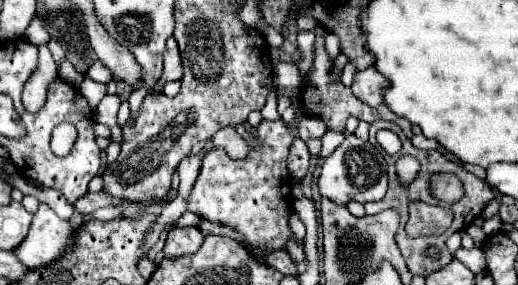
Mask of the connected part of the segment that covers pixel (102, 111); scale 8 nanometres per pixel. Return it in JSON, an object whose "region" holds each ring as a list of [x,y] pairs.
{"region":[[[106,95],[94,111],[94,121],[108,125],[112,131],[112,139],[121,144],[122,129],[118,125],[118,109],[120,109],[120,97],[118,95]]]}

